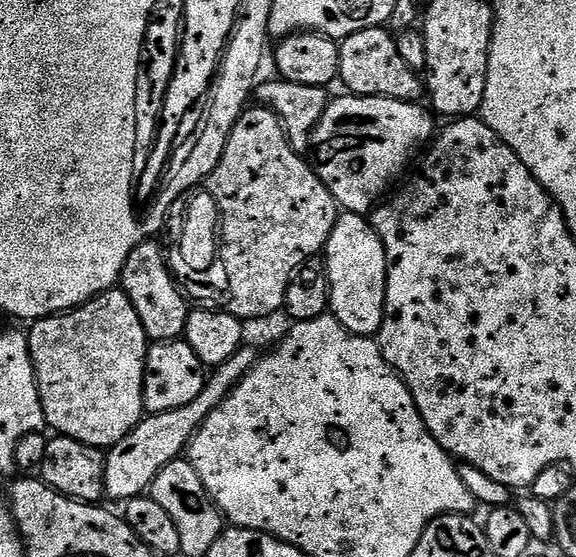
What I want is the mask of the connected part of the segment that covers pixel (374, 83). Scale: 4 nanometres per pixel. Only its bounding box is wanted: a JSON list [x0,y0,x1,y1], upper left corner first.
[338,27,425,104]

